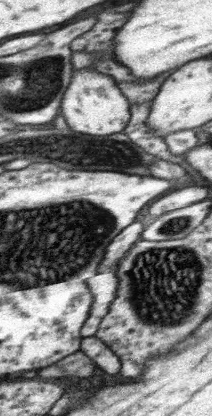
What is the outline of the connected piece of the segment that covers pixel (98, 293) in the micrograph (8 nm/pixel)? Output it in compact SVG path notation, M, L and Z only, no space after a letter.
M107 270L107 272L96 274L88 280L95 302L93 302L92 313L89 314L88 321L85 322L82 329L84 337L95 336L103 319L109 314L111 304L117 298L120 282L119 277L115 274L115 270Z

